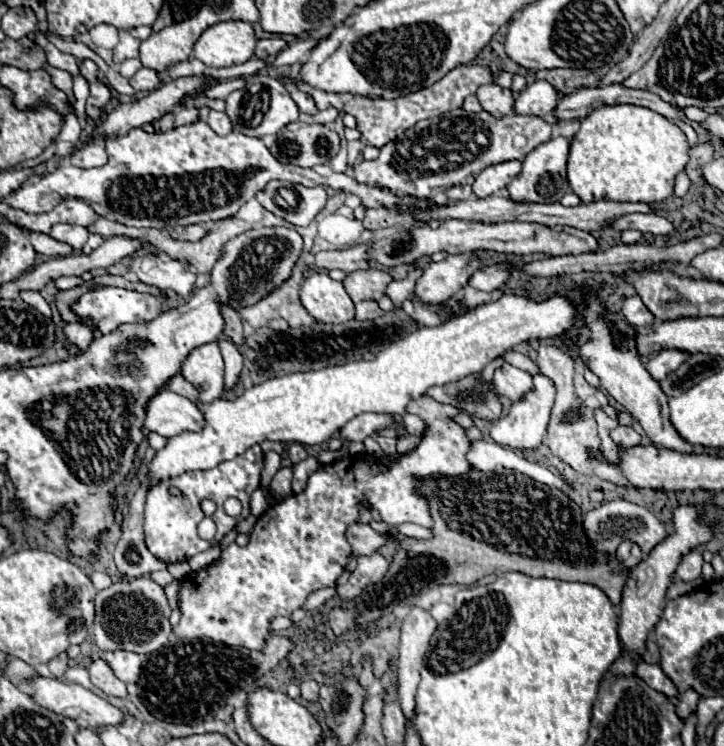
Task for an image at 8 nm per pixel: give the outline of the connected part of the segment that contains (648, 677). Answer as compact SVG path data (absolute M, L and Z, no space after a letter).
M640 660L638 668L636 668L636 676L640 680L644 680L650 688L654 688L666 696L678 696L676 686L666 678L666 674L662 674L662 668L656 664L646 664Z

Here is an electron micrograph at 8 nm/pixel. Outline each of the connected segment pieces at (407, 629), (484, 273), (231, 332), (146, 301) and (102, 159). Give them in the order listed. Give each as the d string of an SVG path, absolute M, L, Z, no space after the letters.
M412 606L402 618L402 638L398 648L398 698L406 720L414 714L414 690L420 682L422 658L436 630L436 620L422 606Z
M510 260L506 262L496 262L492 266L484 266L482 270L478 270L472 280L468 282L472 288L482 290L482 292L494 292L500 286L504 286L512 274L514 264Z
M220 304L220 312L222 312L224 322L226 322L224 336L228 340L232 340L234 344L242 344L244 342L244 334L242 334L242 322L240 322L238 314L230 306L224 306L224 304Z
M102 286L96 288L88 294L84 294L76 304L74 310L82 316L82 322L94 328L94 336L102 336L108 334L110 330L116 330L122 322L148 322L152 318L156 318L158 314L164 312L162 300L154 298L150 294L140 294L140 292L132 292L132 290L124 290L124 288L116 288L116 286Z
M90 142L70 156L70 164L78 168L98 168L104 166L106 162L108 162L108 154L104 150L104 144L98 142Z

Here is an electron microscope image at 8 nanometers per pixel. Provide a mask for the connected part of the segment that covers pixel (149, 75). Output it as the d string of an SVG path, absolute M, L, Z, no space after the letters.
M140 68L132 78L130 78L130 86L134 90L142 90L142 92L150 92L154 88L160 86L160 78L156 74L156 70L150 68Z

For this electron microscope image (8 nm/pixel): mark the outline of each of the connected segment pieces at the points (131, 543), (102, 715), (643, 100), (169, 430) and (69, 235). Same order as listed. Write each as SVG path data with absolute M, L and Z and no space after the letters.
M151 447L144 452L144 458L140 460L140 466L138 466L138 490L134 494L134 498L130 500L128 504L128 512L122 520L122 538L118 540L116 544L116 550L114 550L114 562L118 566L118 570L124 574L124 576L130 576L130 578L138 578L138 576L146 576L154 570L162 570L166 568L166 564L162 560L158 560L148 548L146 548L146 542L144 542L144 504L146 504L146 494L148 494L148 488L150 488L150 476L148 476L148 466L152 462L152 458L156 456L156 452Z
M38 676L38 678L30 680L30 684L36 690L34 702L38 702L40 706L46 706L48 710L54 710L56 714L68 716L68 718L76 720L78 724L92 726L92 728L104 728L104 726L120 726L126 720L122 710L118 710L116 706L112 706L104 698L96 696L94 692L90 692L90 690L78 686L78 684L62 684L56 678L44 678L44 676Z
M622 84L608 86L608 88L580 88L570 96L562 96L554 118L556 120L572 120L572 118L584 118L592 110L606 106L606 104L636 104L646 106L658 114L662 114L668 120L684 120L684 112L678 110L674 104L664 102L658 94L648 90L632 90Z
M170 390L158 392L146 410L146 428L166 438L182 432L200 432L204 424L206 420L202 410L186 396Z
M54 224L48 232L50 238L58 242L66 242L74 248L74 252L80 252L84 242L88 240L88 230L84 226L72 226L72 224Z

